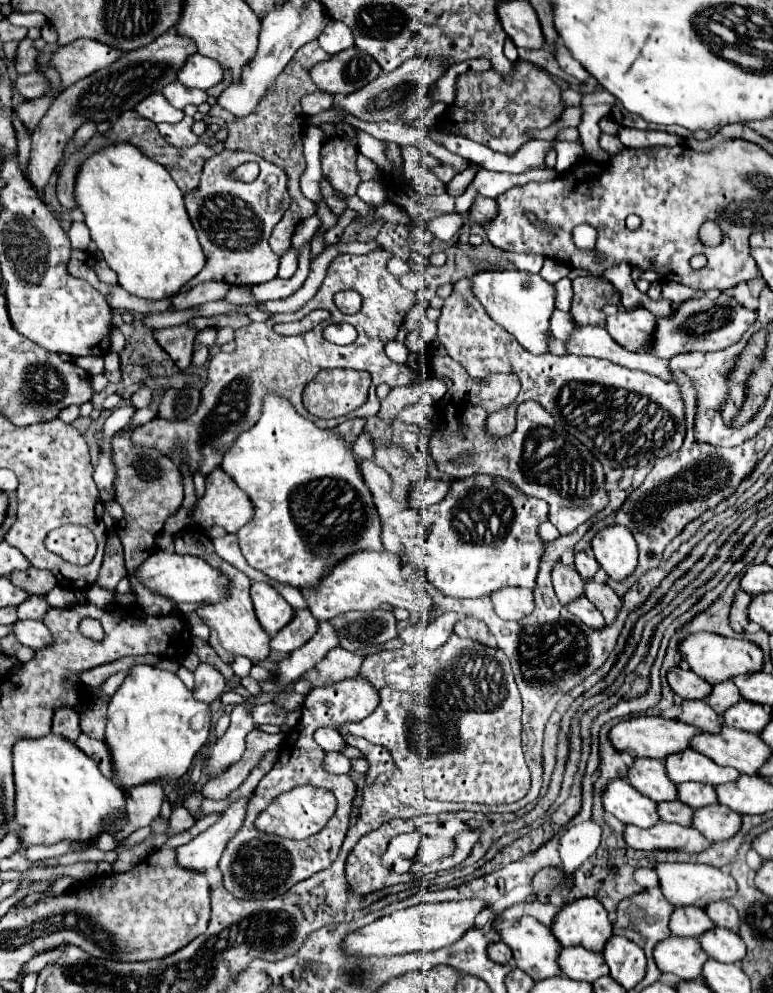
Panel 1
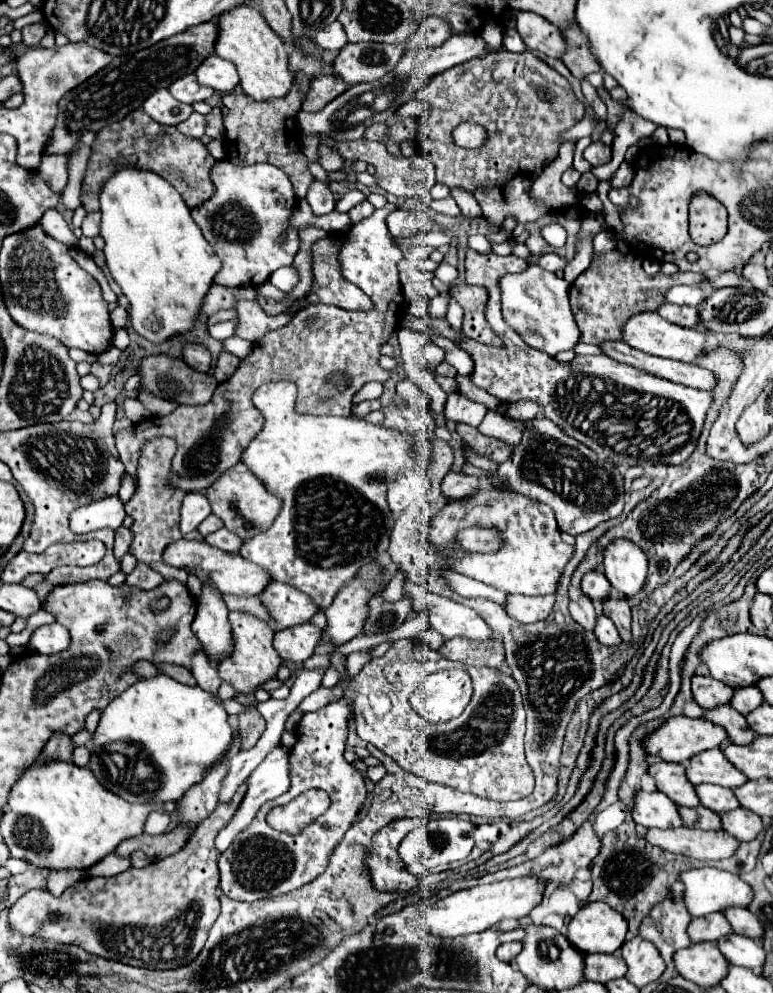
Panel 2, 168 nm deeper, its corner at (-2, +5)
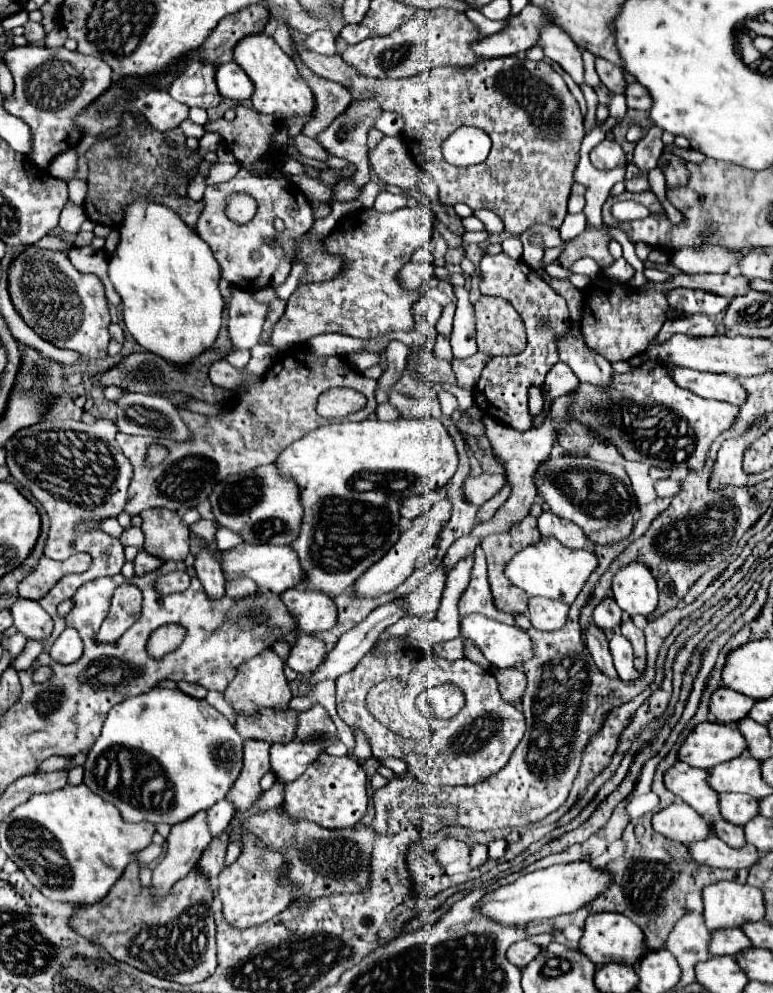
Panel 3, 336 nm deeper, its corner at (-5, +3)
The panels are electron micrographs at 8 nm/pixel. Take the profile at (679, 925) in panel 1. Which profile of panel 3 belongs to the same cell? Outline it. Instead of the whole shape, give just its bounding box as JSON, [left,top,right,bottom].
[708,929,752,955]

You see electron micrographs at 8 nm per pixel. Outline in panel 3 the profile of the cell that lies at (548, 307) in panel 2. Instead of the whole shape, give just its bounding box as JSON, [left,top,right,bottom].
[558,327,612,385]

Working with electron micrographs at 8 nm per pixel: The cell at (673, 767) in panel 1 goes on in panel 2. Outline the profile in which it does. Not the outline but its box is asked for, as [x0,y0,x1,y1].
[687,749,749,789]

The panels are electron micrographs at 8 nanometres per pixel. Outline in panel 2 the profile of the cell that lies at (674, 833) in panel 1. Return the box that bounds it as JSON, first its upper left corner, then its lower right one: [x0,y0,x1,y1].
[645,827,739,859]

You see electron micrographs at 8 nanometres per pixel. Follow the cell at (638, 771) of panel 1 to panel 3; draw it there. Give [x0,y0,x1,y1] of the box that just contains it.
[664,767,720,821]

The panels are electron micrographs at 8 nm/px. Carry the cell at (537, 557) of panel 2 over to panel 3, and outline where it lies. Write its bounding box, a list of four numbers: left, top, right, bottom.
[504,535,598,603]

